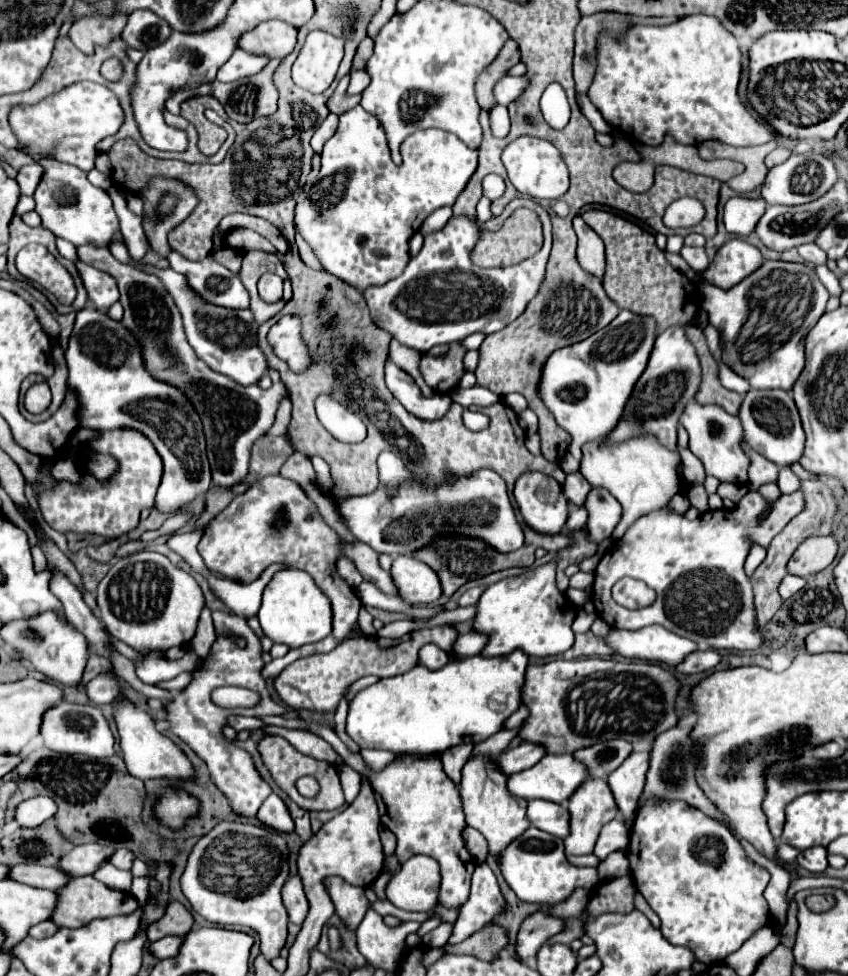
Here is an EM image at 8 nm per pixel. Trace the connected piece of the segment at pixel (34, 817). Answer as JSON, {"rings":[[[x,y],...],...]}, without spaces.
{"rings":[[[37,796],[37,798],[31,798],[31,800],[25,800],[17,806],[15,810],[15,822],[23,828],[33,828],[33,826],[39,826],[41,822],[53,818],[57,806],[51,798],[47,796]]]}

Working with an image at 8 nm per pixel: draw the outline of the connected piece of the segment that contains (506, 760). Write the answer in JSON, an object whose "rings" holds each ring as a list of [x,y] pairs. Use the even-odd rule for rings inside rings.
{"rings":[[[523,742],[521,746],[517,746],[517,748],[513,748],[513,750],[501,752],[493,762],[495,762],[495,766],[499,766],[499,770],[501,770],[503,774],[511,776],[511,774],[515,774],[515,772],[521,772],[521,770],[537,764],[543,756],[545,756],[543,746]]]}

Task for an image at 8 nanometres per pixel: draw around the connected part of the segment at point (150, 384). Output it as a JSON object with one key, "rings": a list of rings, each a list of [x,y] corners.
{"rings":[[[95,308],[77,312],[75,328],[65,350],[67,394],[77,398],[79,428],[113,430],[131,426],[141,430],[163,458],[163,480],[155,506],[159,512],[177,512],[197,496],[205,496],[211,486],[211,470],[205,456],[205,438],[197,412],[181,390],[153,380],[145,370],[139,346],[129,330]]]}

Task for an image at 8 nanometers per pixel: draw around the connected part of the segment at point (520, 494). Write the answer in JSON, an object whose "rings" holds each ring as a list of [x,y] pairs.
{"rings":[[[541,472],[523,474],[515,482],[515,502],[529,528],[539,534],[559,534],[569,508],[559,482]]]}

